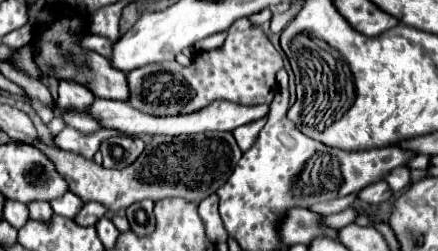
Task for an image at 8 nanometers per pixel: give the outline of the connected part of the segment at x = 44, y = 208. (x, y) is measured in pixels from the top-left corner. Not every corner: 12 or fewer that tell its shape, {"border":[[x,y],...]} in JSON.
{"border":[[31,202],[29,216],[49,222],[53,210],[47,202]]}

